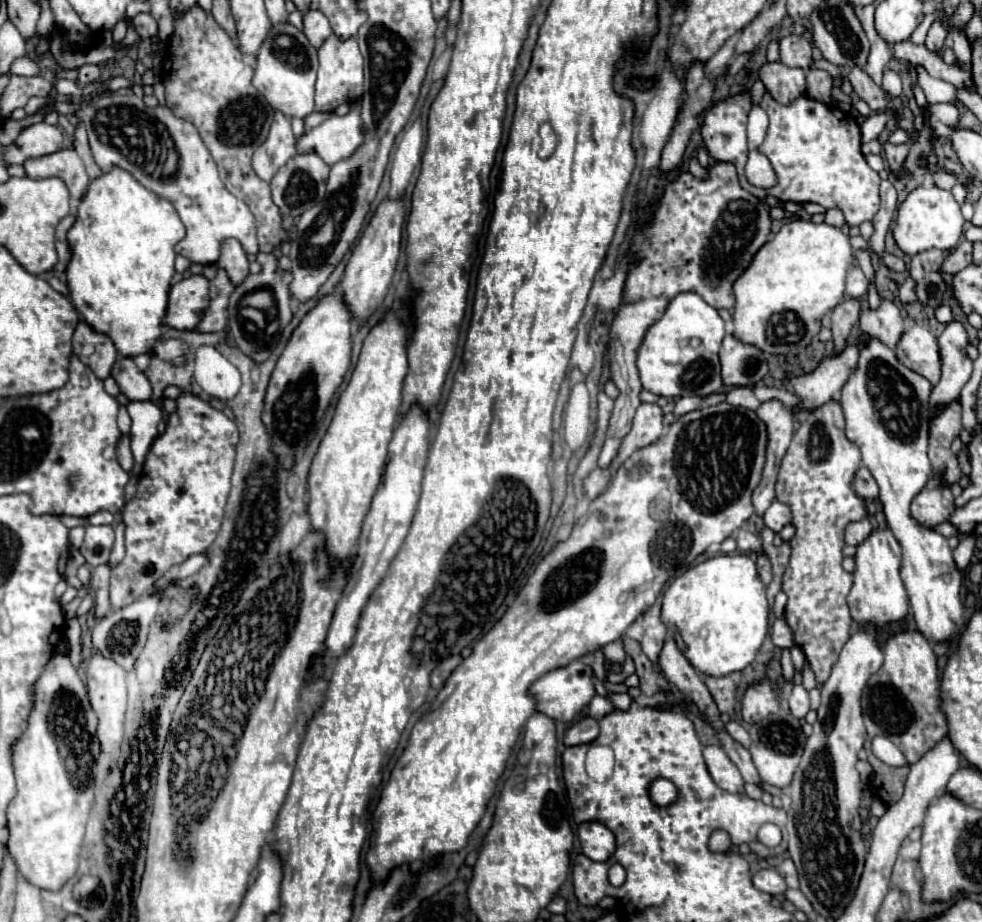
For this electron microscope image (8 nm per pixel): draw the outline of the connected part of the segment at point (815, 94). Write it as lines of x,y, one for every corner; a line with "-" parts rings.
806,69
806,93
812,99
830,103
830,95
834,89
834,77
822,69

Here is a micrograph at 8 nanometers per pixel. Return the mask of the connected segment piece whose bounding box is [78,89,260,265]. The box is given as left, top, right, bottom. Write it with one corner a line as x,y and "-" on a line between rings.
118,89
114,93
100,93
92,101
84,103
84,107
78,111
78,117
84,121
88,139
90,139
90,149
94,153
96,163
100,165
102,171
110,171
112,167
122,167
128,173
132,173
146,189
154,191
162,199
170,201
174,209
178,211
184,227
186,227
186,237
176,245
176,253
184,255
192,263
200,265
212,265
218,261
220,255
220,243
228,237
234,237
242,243
246,253
256,255
258,249
258,239
256,239
256,225
254,225
254,215
250,213
250,207
234,197
224,183
218,177
218,169
214,159
210,157
210,151
206,149
204,141
200,139
198,131
194,125
182,117
176,117
166,105
158,107
146,107
140,97
134,95
132,89

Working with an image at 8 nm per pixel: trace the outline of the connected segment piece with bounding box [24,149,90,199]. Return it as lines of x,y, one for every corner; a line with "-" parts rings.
60,149
50,155
30,157
24,161
24,169
28,177
60,177
64,179
70,195
80,199
88,189
88,175
84,171
84,163
74,149

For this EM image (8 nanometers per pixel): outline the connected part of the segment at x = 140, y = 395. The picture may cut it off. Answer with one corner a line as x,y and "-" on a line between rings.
122,357
114,363
112,369
112,377
116,379
120,391
130,399
130,401
146,401
152,397
152,389
150,389
150,381
144,375
144,371
140,371
134,361
130,357

